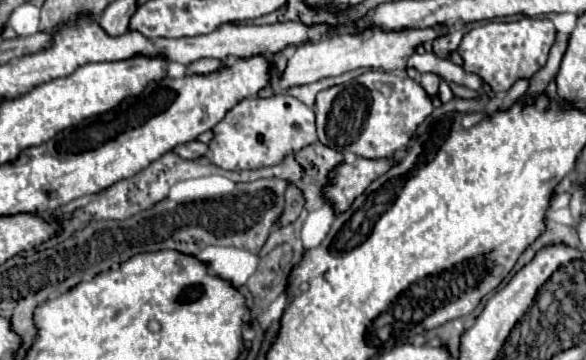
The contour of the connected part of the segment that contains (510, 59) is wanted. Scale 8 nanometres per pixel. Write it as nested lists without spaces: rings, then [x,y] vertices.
[[[524,17],[514,23],[486,23],[464,35],[458,53],[464,59],[464,69],[488,79],[488,85],[498,93],[510,89],[520,77],[532,77],[548,59],[548,51],[556,41],[556,29],[550,19]]]

